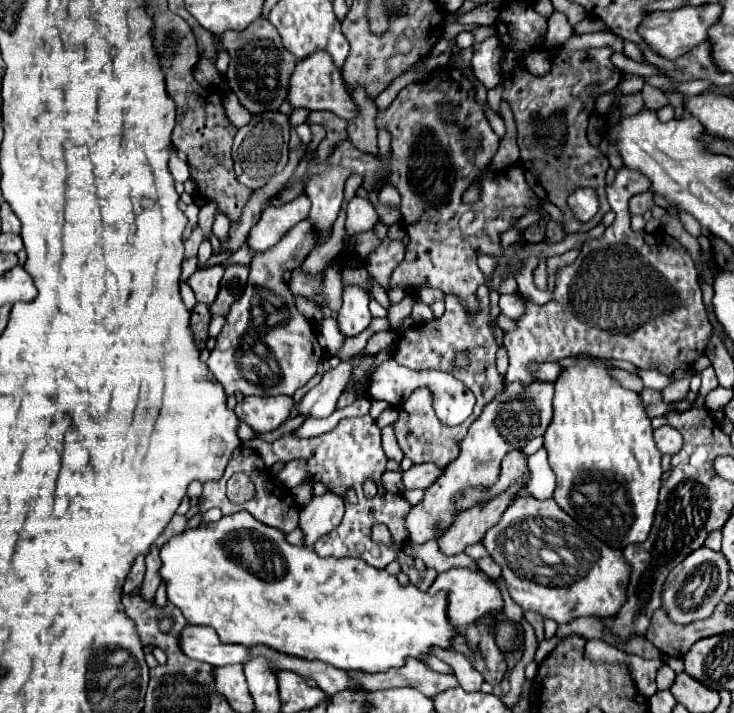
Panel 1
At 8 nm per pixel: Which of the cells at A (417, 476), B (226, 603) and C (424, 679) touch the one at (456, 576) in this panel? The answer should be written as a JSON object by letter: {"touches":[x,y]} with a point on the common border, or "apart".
{"A":"apart","B":{"touches":[446,608]},"C":"apart"}

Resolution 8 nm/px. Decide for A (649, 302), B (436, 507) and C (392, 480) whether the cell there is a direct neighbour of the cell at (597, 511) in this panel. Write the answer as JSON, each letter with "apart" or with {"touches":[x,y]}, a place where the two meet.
{"A":{"touches":[586,353]},"B":{"touches":[548,424]},"C":"apart"}

